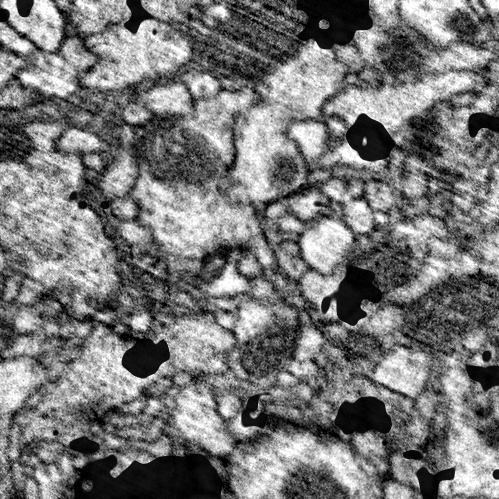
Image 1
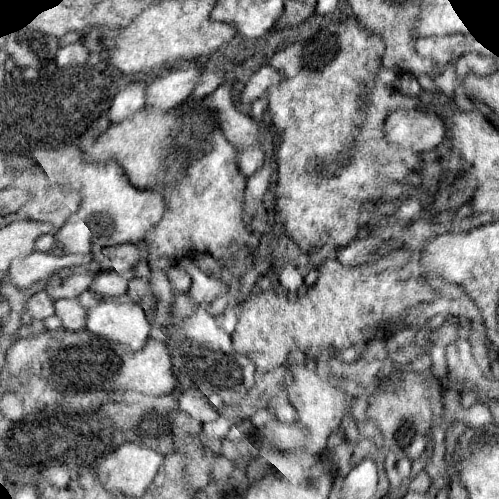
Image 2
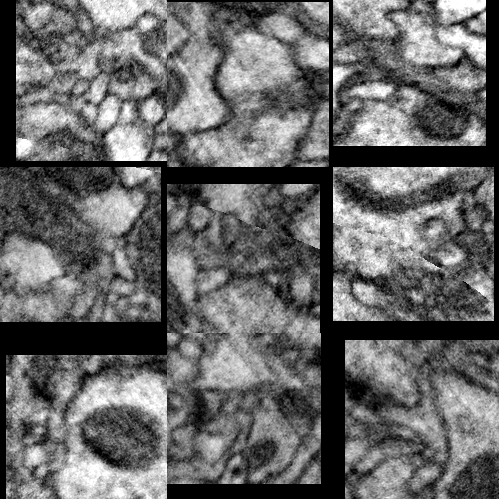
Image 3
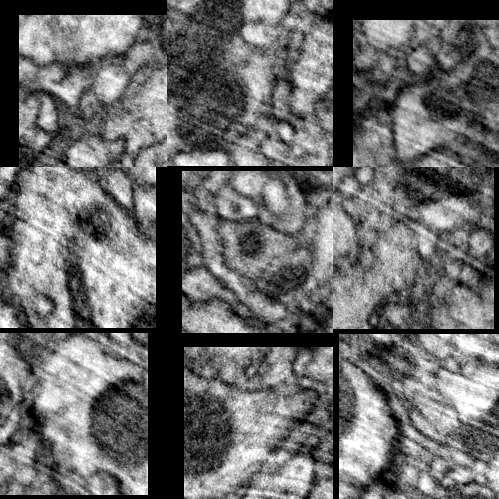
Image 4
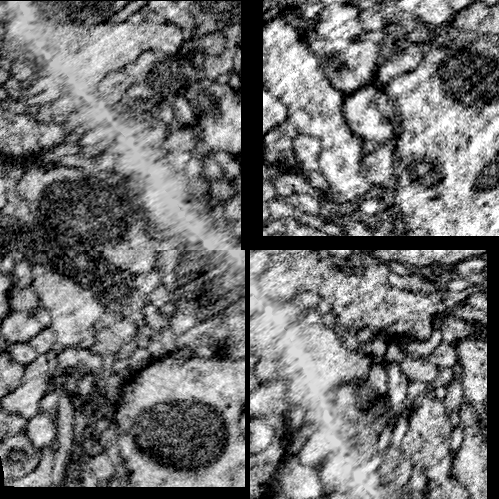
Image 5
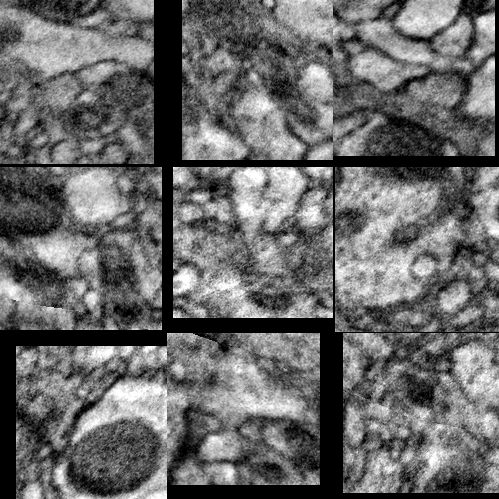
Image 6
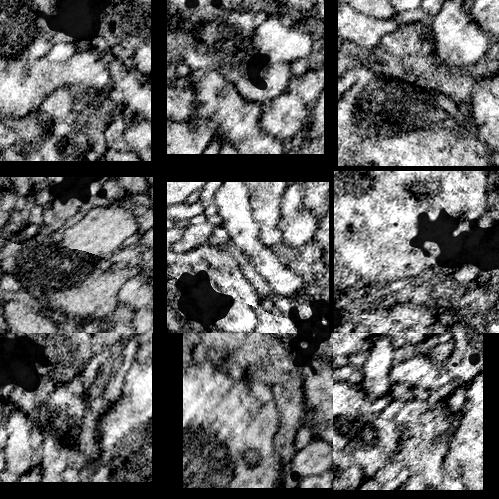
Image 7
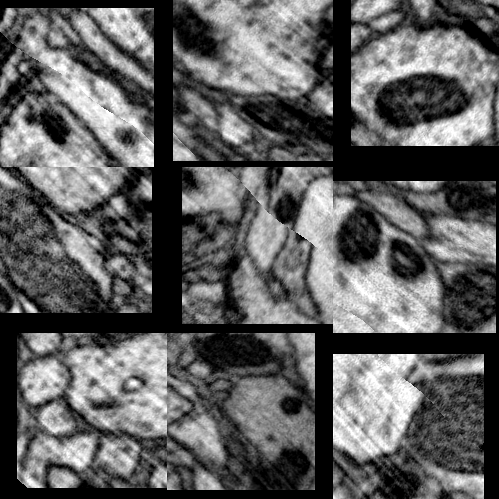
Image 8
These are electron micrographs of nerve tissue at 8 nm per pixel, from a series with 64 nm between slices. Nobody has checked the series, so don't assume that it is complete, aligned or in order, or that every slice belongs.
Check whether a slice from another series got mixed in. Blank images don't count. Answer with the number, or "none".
8

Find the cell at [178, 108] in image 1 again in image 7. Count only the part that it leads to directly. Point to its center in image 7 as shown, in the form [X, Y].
[275, 44]

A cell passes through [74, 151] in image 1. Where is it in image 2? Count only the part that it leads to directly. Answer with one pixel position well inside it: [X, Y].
[260, 83]

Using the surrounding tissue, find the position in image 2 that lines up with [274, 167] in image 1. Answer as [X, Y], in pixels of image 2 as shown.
[104, 219]

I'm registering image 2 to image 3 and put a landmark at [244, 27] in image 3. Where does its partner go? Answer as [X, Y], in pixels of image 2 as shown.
[109, 131]

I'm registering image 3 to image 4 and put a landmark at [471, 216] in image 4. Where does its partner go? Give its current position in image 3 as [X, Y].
[178, 241]

